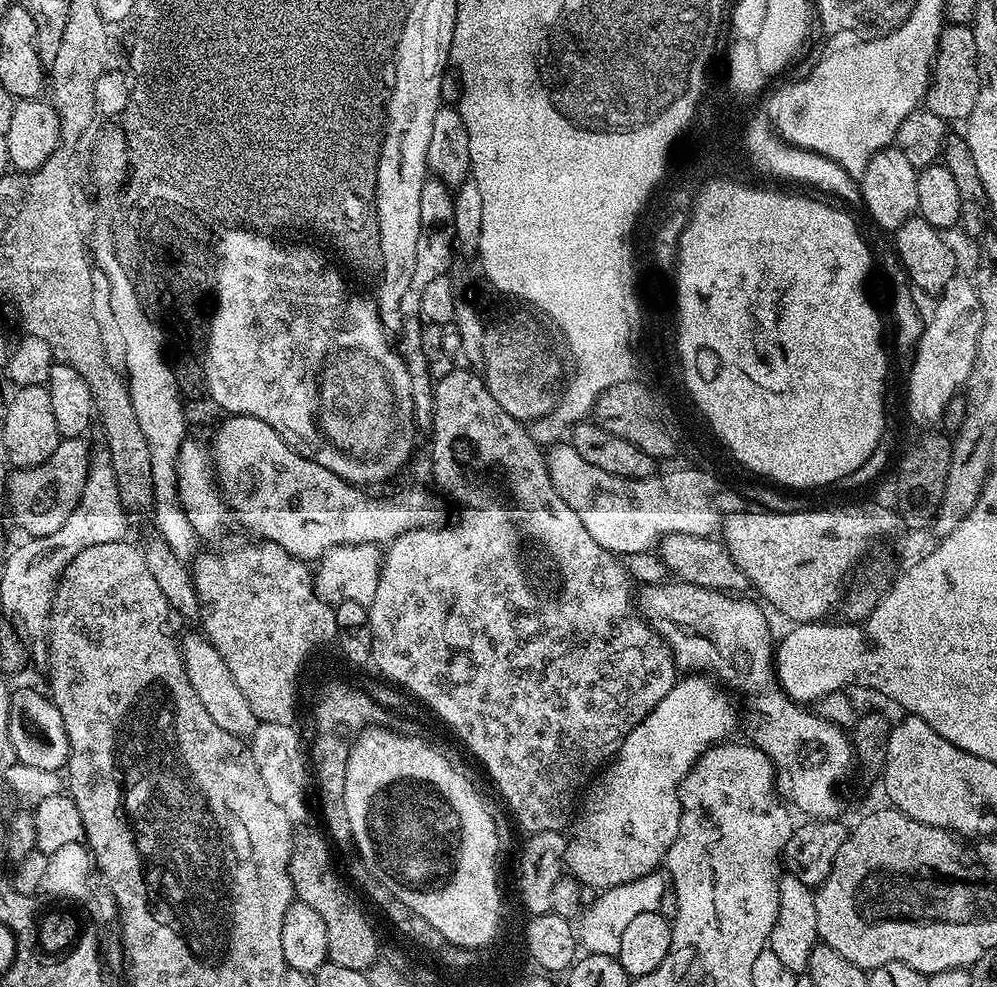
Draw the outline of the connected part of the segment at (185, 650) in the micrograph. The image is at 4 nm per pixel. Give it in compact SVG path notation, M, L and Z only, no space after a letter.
M196 632L189 636L181 635L178 640L186 676L190 678L190 686L194 686L194 694L198 694L206 714L210 714L210 718L214 718L214 722L218 722L226 734L241 738L252 737L258 721L254 710L250 710L250 702L246 702L246 694L238 690L238 682L234 682L234 674L230 674L230 666L226 666L222 654L218 654L207 636Z

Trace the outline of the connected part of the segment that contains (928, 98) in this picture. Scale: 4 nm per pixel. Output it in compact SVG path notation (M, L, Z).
M948 24L941 31L940 41L936 47L936 58L930 69L928 93L924 95L922 104L925 109L938 118L949 122L963 122L978 93L978 69L976 67L974 34L968 24Z

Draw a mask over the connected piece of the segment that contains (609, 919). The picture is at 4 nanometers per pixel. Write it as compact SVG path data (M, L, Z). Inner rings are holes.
M663 871L647 872L642 878L634 882L626 882L622 886L605 888L599 893L600 896L592 905L587 905L583 913L584 929L578 932L578 940L583 951L588 954L602 954L614 956L618 954L618 945L622 942L622 934L626 931L628 923L637 914L655 912L662 902L662 894L669 891L670 884ZM588 912L588 913L587 913Z

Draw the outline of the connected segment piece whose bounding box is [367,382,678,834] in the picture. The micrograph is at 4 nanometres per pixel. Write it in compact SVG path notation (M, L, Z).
M448 382L437 383L432 390L432 397L434 398L434 418L432 419L430 433L430 439L432 439L432 480L450 499L457 500L465 508L464 521L461 524L452 524L449 528L444 528L445 526L415 528L406 534L402 534L397 540L387 545L380 565L378 590L374 590L374 602L367 604L368 617L370 618L370 634L372 635L371 663L376 664L377 670L390 683L397 684L400 688L405 688L414 699L421 700L442 723L449 724L460 735L461 742L480 759L480 764L488 771L489 778L496 783L496 788L500 791L501 798L508 803L508 808L512 811L513 818L525 828L525 833L564 832L569 827L570 821L574 816L574 812L571 812L572 804L568 799L580 787L583 789L611 761L617 750L622 746L626 734L630 734L630 730L634 730L634 726L641 724L646 716L650 714L650 710L654 710L654 706L658 706L658 702L662 702L662 698L666 698L666 694L670 694L670 690L676 685L678 679L678 669L675 660L672 658L672 652L668 649L664 639L661 636L657 636L656 631L645 622L638 611L638 604L634 599L634 581L628 575L625 561L617 556L615 552L598 546L598 542L594 542L594 538L590 538L590 534L586 531L586 526L582 526L582 520L578 518L578 514L574 514L574 510L570 510L570 506L566 506L566 502L562 502L562 496L558 494L558 490L554 490L554 482L550 482L545 453L542 448L540 452L539 446L532 441L531 434L524 429L527 427L521 421L515 420L510 414L506 414L506 410L502 410L502 406L498 406L498 402L494 402L490 390L482 382L476 382L476 384L444 383Z

